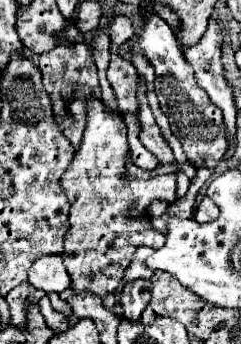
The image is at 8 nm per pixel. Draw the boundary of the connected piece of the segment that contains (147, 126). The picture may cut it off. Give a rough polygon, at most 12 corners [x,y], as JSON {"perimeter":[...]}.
{"perimeter":[[139,74],[139,119],[142,144],[159,163],[171,164],[174,155],[160,133]]}

